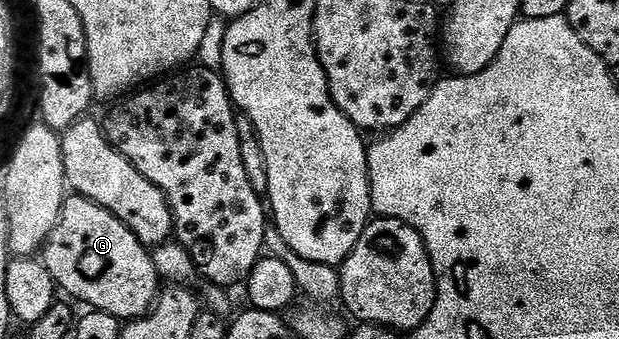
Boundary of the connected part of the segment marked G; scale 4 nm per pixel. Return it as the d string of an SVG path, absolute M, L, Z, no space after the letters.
M66 196L61 218L43 246L43 260L62 294L70 293L71 296L86 301L90 310L116 317L122 323L144 317L153 308L159 296L159 278L152 252L123 222L115 219L111 211L99 207L99 203L91 203L91 199L86 197Z

